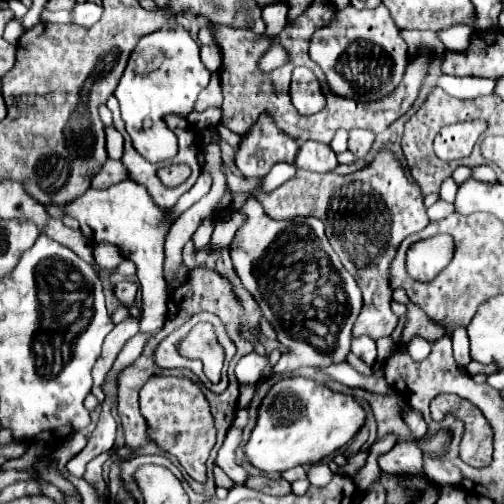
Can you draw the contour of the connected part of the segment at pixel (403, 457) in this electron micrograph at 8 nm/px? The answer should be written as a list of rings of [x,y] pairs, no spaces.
[[[398,443],[378,459],[380,469],[388,475],[418,475],[420,479],[426,477],[422,451],[414,443]]]

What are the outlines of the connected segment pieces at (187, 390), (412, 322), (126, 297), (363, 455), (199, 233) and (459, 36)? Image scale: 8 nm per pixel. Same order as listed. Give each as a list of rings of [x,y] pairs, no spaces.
[[[156,376],[140,390],[139,406],[140,413],[148,425],[148,439],[158,443],[162,451],[174,455],[194,481],[204,483],[207,479],[206,461],[216,443],[216,429],[208,401],[202,391],[190,379]]]
[[[408,305],[408,313],[406,313],[406,321],[404,321],[398,345],[406,347],[414,337],[422,337],[428,343],[434,343],[444,335],[446,335],[446,331],[440,331],[440,327],[436,327],[436,323],[426,319],[426,315],[424,315],[424,311],[420,311],[420,307]]]
[[[118,283],[116,285],[116,295],[120,297],[120,301],[124,301],[126,305],[132,305],[134,297],[136,297],[136,285],[134,283]]]
[[[360,451],[352,457],[348,458],[345,466],[340,468],[340,473],[349,477],[354,477],[356,472],[366,463],[369,451]]]
[[[205,219],[195,231],[192,240],[197,251],[203,249],[209,244],[214,227],[214,221]]]
[[[450,27],[450,29],[438,31],[436,35],[444,43],[446,49],[464,51],[464,47],[468,47],[468,35],[470,35],[470,31],[466,27],[464,29],[456,29],[456,31],[454,31],[454,27]]]

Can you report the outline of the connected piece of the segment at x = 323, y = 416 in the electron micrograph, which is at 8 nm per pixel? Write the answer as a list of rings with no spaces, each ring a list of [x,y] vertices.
[[[288,377],[270,387],[258,407],[258,419],[244,447],[246,461],[262,473],[278,475],[298,465],[314,465],[344,447],[364,425],[364,409],[352,395],[304,379]]]

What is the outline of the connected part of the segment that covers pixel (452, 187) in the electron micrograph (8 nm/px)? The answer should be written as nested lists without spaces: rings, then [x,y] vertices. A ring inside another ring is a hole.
[[[449,177],[441,185],[439,193],[440,198],[446,202],[454,203],[457,190],[458,186],[456,185],[455,181],[452,179],[452,177]]]

